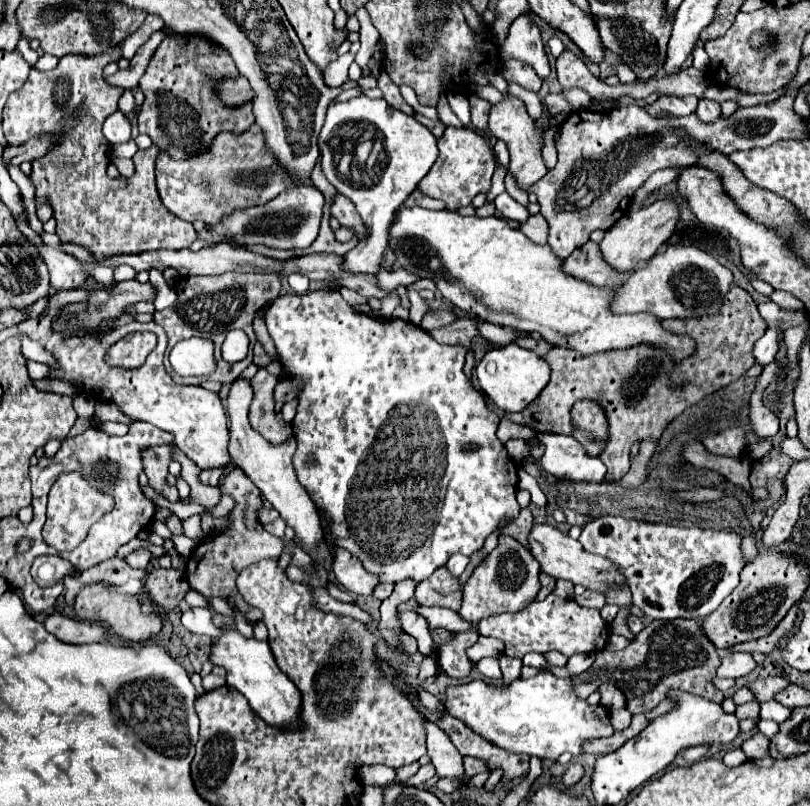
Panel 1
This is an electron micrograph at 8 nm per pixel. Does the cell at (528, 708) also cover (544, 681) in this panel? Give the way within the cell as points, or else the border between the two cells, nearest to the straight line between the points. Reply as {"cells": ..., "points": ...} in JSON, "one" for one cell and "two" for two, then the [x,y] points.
{"cells":"one","points":[[546,690]]}

